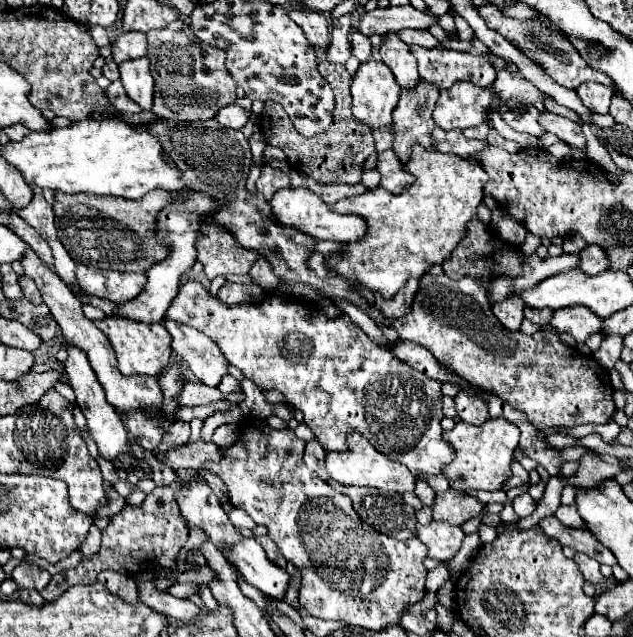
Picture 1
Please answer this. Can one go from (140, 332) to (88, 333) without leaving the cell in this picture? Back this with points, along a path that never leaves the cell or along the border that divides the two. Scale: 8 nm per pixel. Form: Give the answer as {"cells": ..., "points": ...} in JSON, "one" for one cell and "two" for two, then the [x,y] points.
{"cells":"two","points":[[94,322],[96,327],[104,332],[104,335],[106,335],[107,340],[110,342],[116,356],[118,371],[123,376],[154,376],[158,378]]}

